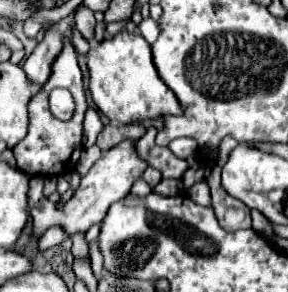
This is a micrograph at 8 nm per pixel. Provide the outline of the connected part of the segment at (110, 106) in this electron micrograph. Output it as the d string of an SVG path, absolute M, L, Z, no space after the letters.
M126 30L112 38L104 38L88 52L88 72L90 72L90 94L98 110L112 122L132 124L144 120L164 118L168 114L182 114L174 92L164 84L154 68L150 44L140 34L130 34Z

